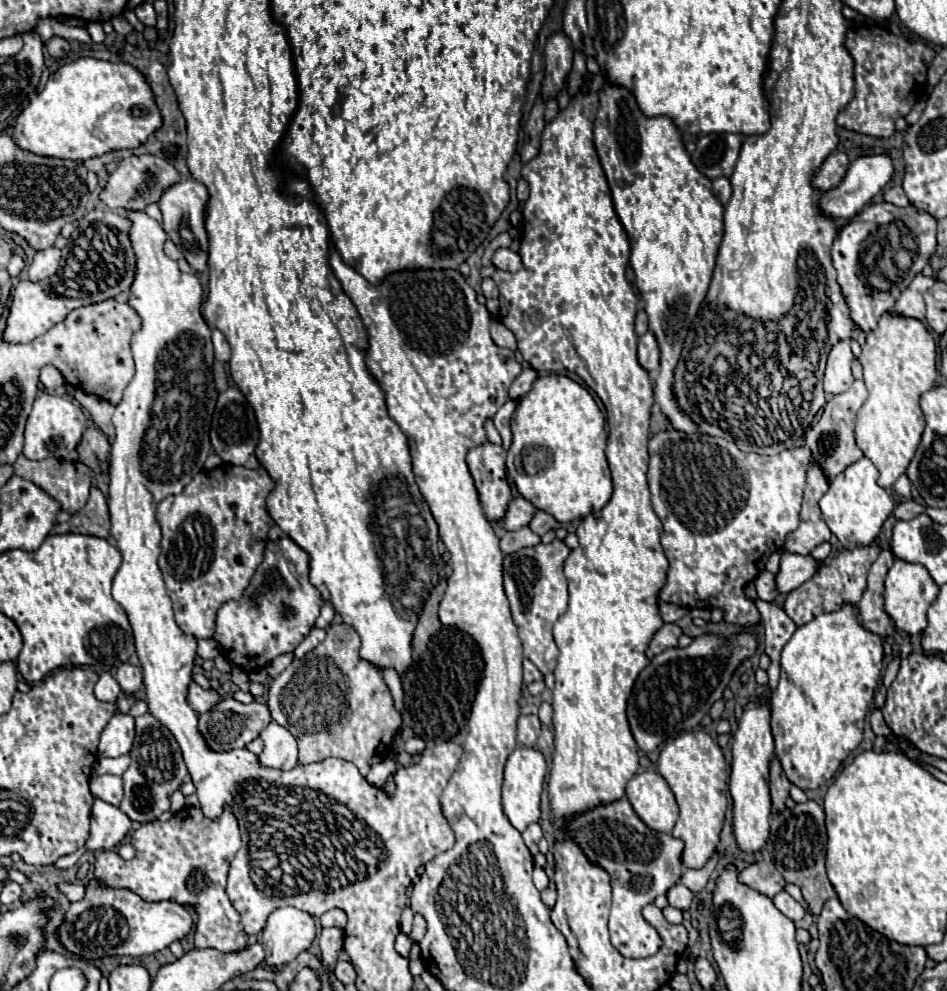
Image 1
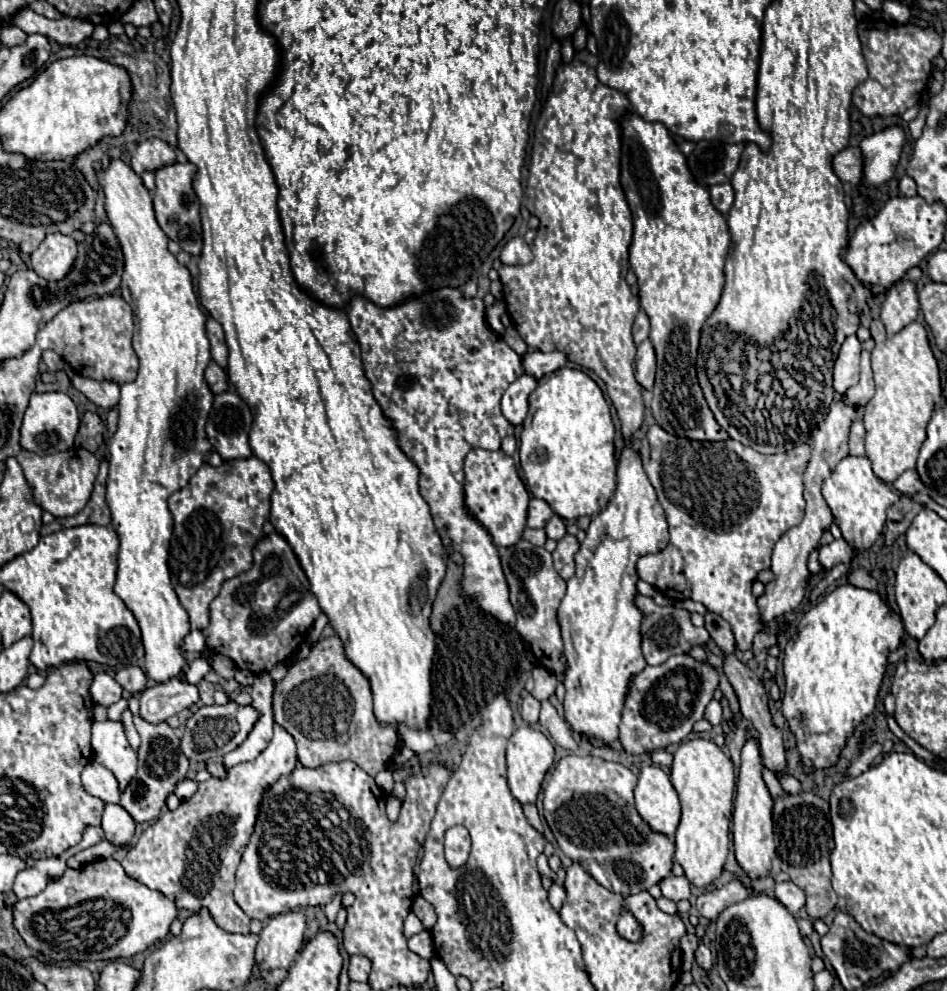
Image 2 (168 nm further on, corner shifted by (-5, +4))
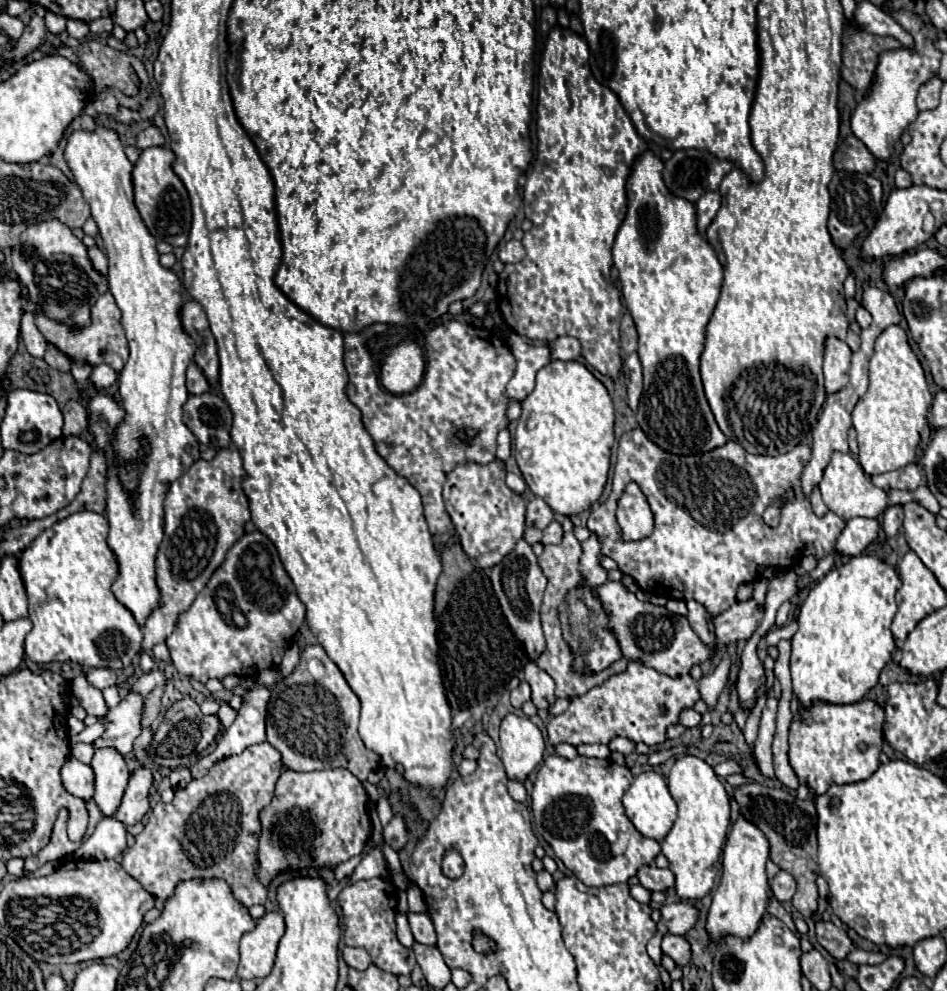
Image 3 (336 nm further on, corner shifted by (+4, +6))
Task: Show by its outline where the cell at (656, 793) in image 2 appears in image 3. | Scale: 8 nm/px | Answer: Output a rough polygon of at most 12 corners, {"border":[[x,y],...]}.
{"border":[[642,772],[622,798],[646,838],[662,842],[676,804],[660,774]]}

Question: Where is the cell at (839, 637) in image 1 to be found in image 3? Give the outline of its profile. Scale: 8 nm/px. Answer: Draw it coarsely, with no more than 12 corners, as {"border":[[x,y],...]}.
{"border":[[848,558],[810,588],[792,636],[806,708],[852,704],[896,648],[900,574]]}

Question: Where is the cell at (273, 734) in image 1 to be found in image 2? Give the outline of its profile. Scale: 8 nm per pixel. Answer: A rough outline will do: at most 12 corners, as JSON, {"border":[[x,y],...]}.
{"border":[[275,724],[253,762],[199,784],[121,860],[129,878],[207,908],[225,932],[251,918],[235,870],[263,790],[295,766]]}

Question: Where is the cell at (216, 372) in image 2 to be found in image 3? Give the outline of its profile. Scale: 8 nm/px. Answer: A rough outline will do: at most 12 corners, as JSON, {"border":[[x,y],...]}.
{"border":[[194,362],[186,370],[186,388],[190,394],[210,390],[208,380]]}

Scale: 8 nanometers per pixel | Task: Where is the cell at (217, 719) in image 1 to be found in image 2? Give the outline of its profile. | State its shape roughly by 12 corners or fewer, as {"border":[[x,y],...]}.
{"border":[[233,700],[201,706],[185,724],[191,764],[235,750],[259,710]]}

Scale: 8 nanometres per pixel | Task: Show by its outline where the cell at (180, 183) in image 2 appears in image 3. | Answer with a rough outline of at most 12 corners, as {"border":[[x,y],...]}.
{"border":[[174,152],[132,168],[134,204],[156,240],[186,246],[190,200]]}

